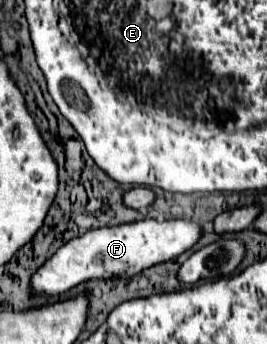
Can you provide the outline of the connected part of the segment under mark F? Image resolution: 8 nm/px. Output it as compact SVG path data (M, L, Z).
M138 220L120 226L88 230L84 236L66 242L30 280L32 296L60 296L88 280L132 278L142 270L172 260L190 250L202 234L202 226L192 220Z

